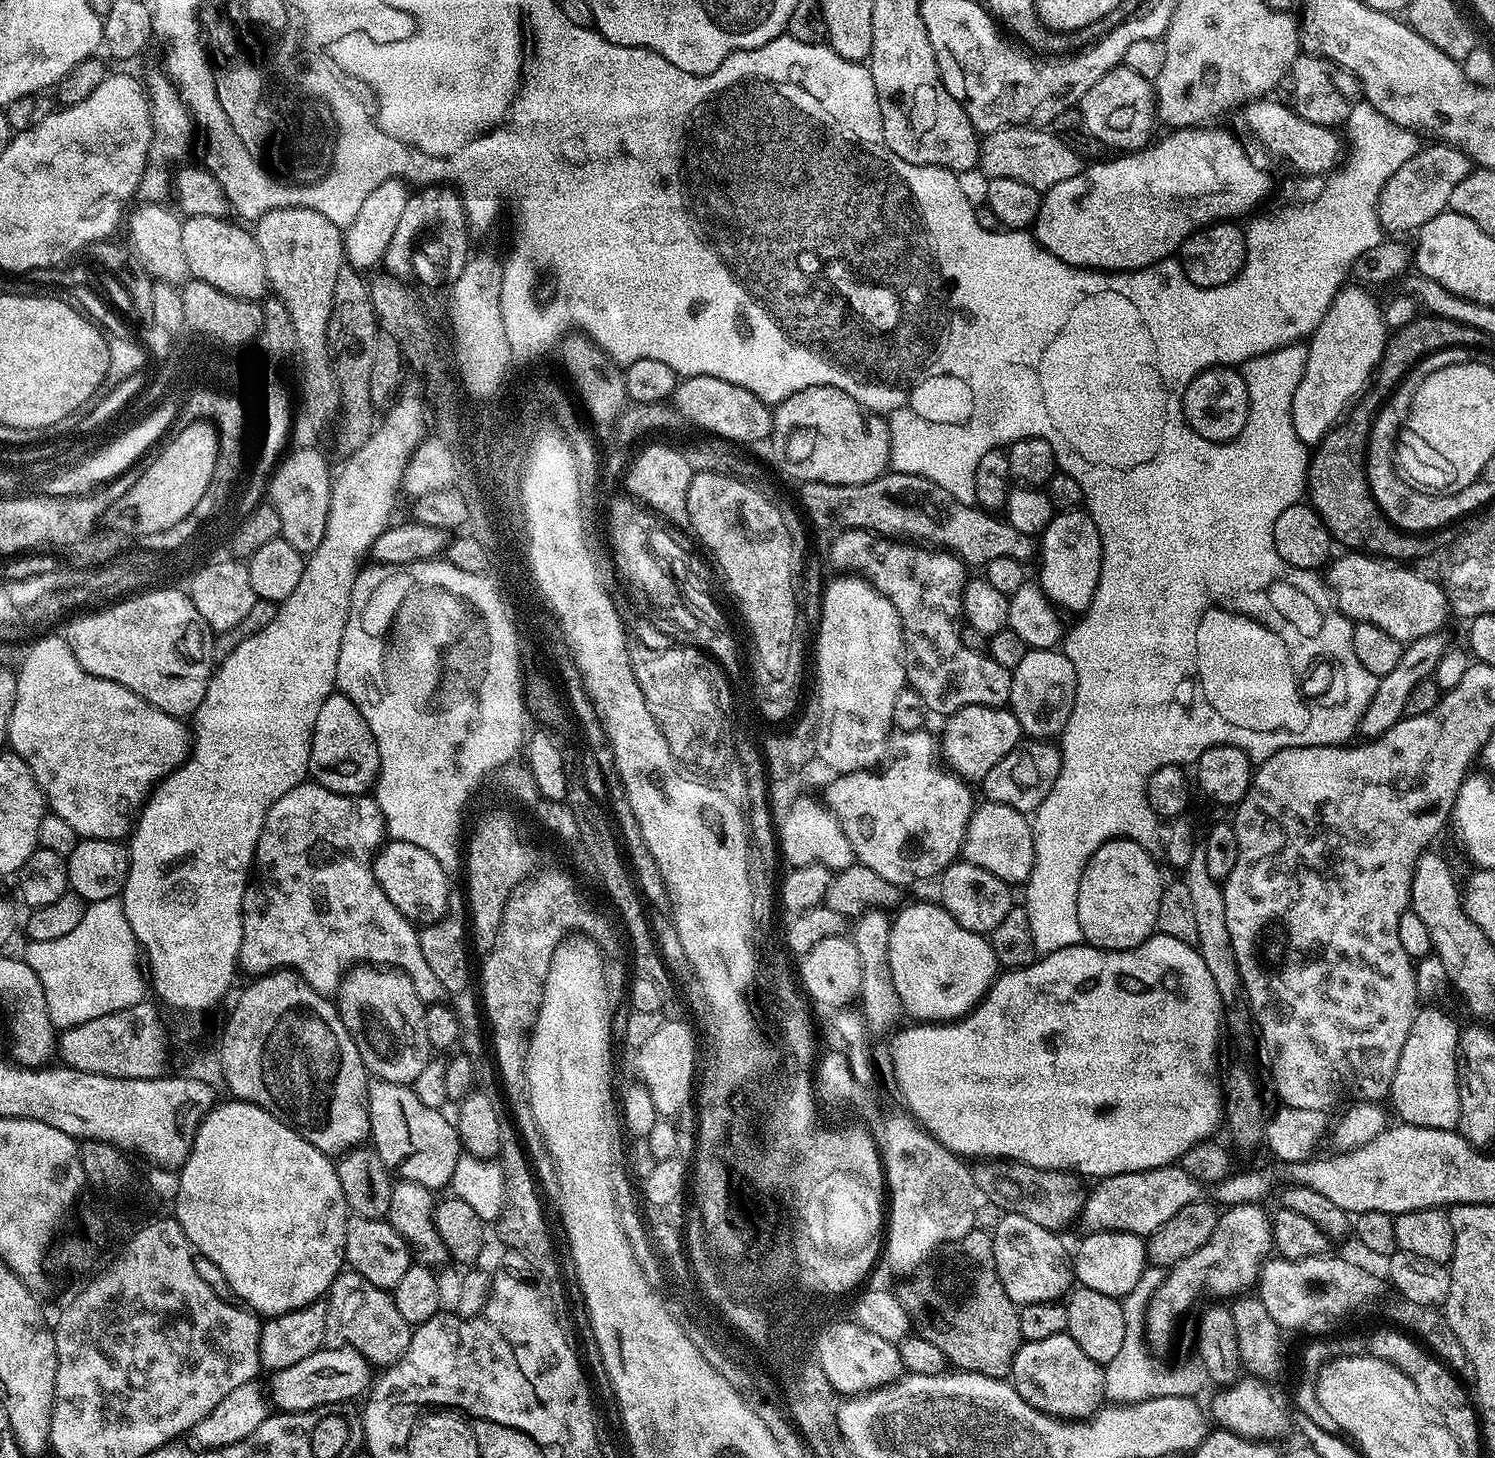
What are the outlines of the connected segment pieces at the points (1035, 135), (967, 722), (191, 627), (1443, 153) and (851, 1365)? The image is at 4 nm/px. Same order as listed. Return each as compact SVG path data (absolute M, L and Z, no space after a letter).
M1013 126L987 133L980 140L978 172L988 180L1015 178L1041 190L1058 186L1058 182L1066 182L1066 178L1074 178L1082 170L1082 159L1065 146L1057 133L1048 131L1052 130L1040 126Z
M966 706L962 710L953 712L943 723L944 733L938 736L939 755L942 757L943 763L965 782L983 781L984 776L990 774L990 770L994 770L994 766L998 766L998 762L1002 762L1002 758L1006 758L1006 754L1013 752L1022 740L1018 718L1007 707Z
M161 592L157 596L147 596L136 603L124 604L116 612L90 616L79 623L70 623L62 628L62 638L70 646L74 658L90 674L118 682L145 702L152 704L171 716L191 717L200 708L202 698L206 698L208 684L212 681L214 661L212 658L212 627L198 614L195 601L189 602L172 592Z
M1443 142L1431 144L1433 145L1430 147L1428 145L1421 147L1418 154L1414 155L1413 158L1407 159L1384 183L1383 189L1379 194L1379 202L1376 204L1376 217L1383 231L1390 234L1404 234L1400 232L1408 232L1410 230L1412 232L1417 231L1430 218L1436 217L1438 213L1448 208L1448 202L1450 195L1454 192L1454 187L1471 172L1472 163L1460 149Z
M855 1322L830 1325L828 1332L817 1338L816 1348L820 1351L818 1359L825 1372L827 1387L841 1392L844 1398L855 1398L895 1384L906 1372L897 1345L886 1342L886 1338L878 1338L878 1334L870 1334L870 1330Z

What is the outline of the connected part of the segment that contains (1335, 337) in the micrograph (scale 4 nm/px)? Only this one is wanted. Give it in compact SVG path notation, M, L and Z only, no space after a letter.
M1355 287L1341 288L1328 307L1326 318L1316 327L1306 344L1308 361L1305 363L1305 372L1293 400L1294 428L1305 446L1319 444L1324 435L1345 415L1349 405L1365 391L1366 385L1375 373L1376 365L1380 362L1380 356L1384 353L1386 325L1381 305L1376 305L1376 300L1368 293L1371 291L1367 287Z

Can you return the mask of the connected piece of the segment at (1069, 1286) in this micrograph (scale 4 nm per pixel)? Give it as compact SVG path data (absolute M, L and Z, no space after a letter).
M1015 1210L1009 1211L1009 1216L1004 1216L997 1222L996 1228L991 1229L992 1245L994 1246L994 1262L998 1270L998 1278L1010 1294L1010 1298L1018 1306L1033 1304L1034 1302L1063 1301L1074 1288L1074 1264L1070 1259L1070 1248L1059 1240L1057 1233L1044 1229L1037 1222L1032 1222Z

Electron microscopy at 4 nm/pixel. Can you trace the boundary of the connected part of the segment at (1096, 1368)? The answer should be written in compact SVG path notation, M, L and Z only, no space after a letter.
M1067 1332L1021 1343L1012 1363L1010 1383L1029 1406L1065 1422L1087 1421L1105 1403L1103 1367L1089 1358Z

